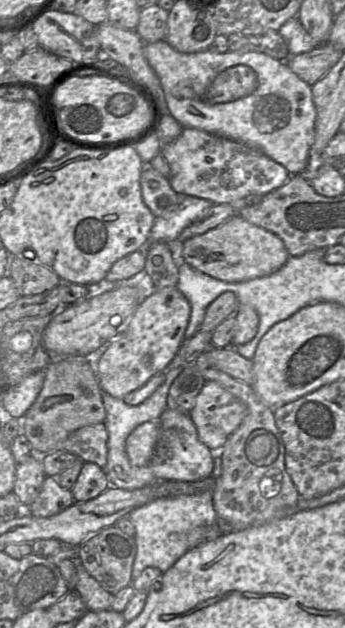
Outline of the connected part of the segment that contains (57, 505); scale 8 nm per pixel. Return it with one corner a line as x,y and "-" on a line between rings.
46,476
36,499
23,510
33,517
47,518
59,514
74,503
71,490
60,486
56,477

